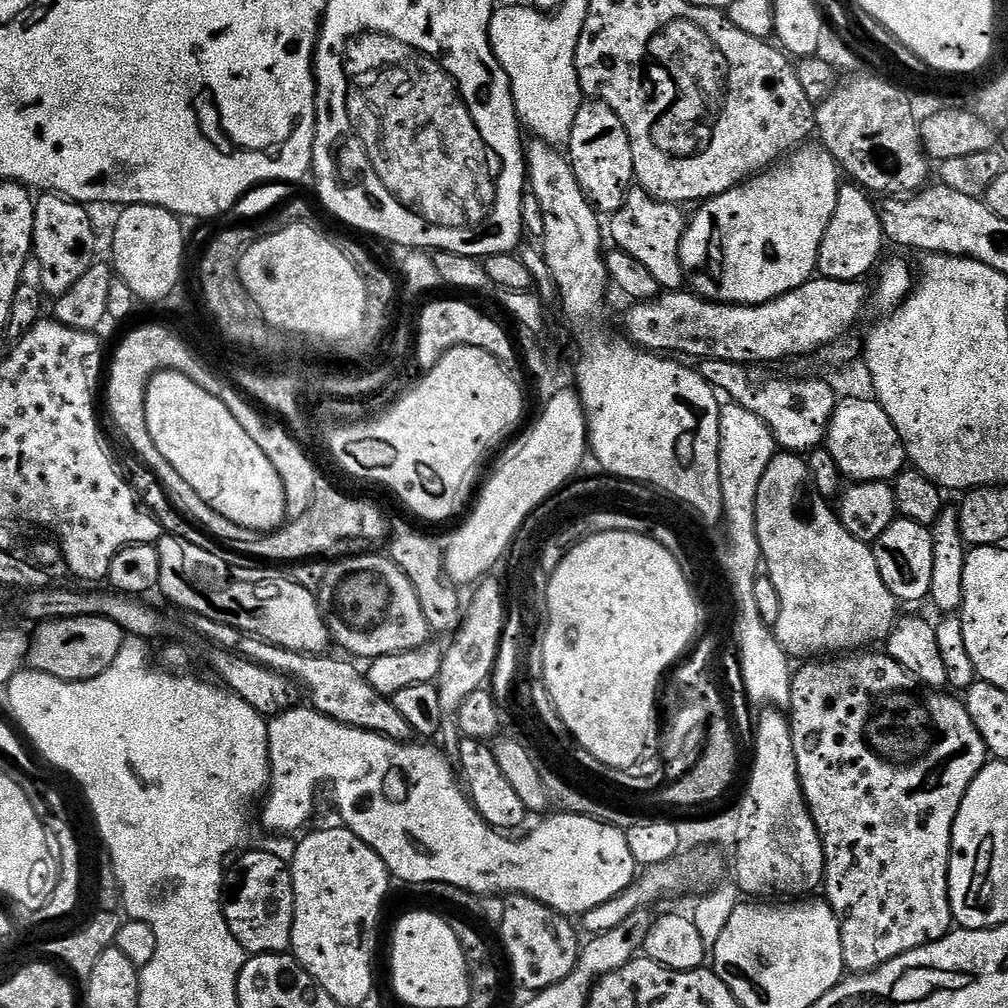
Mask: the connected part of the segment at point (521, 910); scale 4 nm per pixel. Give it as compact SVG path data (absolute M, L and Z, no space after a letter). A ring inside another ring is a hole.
M505 896L503 901L505 910L498 934L512 963L513 978L532 994L565 980L575 970L582 947L573 921L529 896Z

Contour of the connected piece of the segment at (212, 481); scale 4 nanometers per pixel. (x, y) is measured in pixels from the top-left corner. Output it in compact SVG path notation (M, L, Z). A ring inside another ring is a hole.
M163 370L150 380L145 394L146 426L150 438L162 457L186 480L198 498L222 518L245 528L249 534L272 534L285 523L288 503L278 470L270 464L257 444L238 424L234 414L219 397L206 391L188 376L173 370Z

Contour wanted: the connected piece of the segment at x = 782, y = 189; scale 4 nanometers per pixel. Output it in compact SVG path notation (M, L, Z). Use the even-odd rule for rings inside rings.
M801 146L776 161L767 170L747 179L735 188L724 192L720 196L713 196L711 200L703 201L696 212L696 217L687 221L684 237L680 243L680 265L684 271L687 287L697 296L706 300L716 301L717 304L765 304L798 286L813 279L818 262L818 250L822 246L822 238L826 234L826 226L830 226L830 218L834 218L834 206L838 206L838 194L842 183L842 172L836 159L822 146L808 148Z

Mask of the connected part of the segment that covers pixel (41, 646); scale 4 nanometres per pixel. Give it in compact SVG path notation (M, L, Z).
M75 616L72 619L39 623L29 641L27 667L64 681L89 680L109 668L126 644L126 634L116 622L101 616Z

